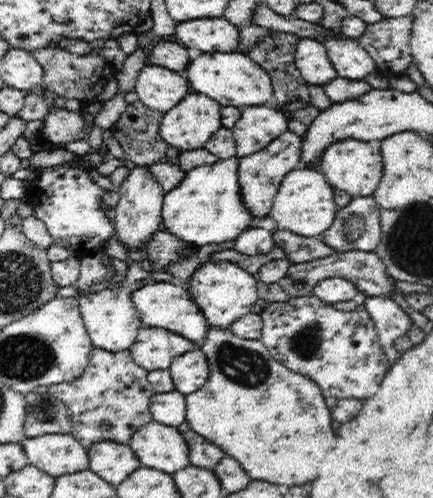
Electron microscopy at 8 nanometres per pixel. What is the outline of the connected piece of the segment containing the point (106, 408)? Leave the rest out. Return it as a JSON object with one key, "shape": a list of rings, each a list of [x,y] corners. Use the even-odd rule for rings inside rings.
{"shape":[[[93,347],[90,361],[82,376],[69,383],[50,385],[47,392],[59,398],[70,409],[72,430],[70,434],[83,446],[88,448],[94,443],[114,441],[128,444],[138,428],[152,421],[150,412],[151,396],[156,392],[147,379],[148,370],[138,366],[132,359],[130,349],[119,352],[109,352],[102,348]]]}

